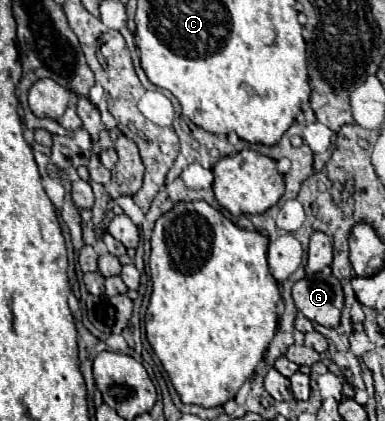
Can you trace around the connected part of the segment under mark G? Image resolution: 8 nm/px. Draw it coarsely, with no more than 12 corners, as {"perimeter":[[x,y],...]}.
{"perimeter":[[329,268],[293,284],[311,322],[335,328],[343,288]]}

